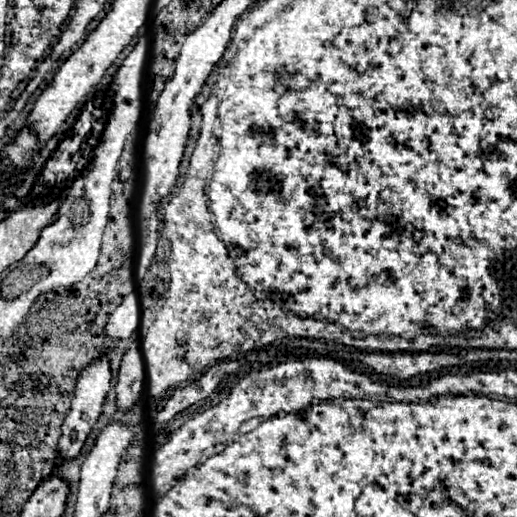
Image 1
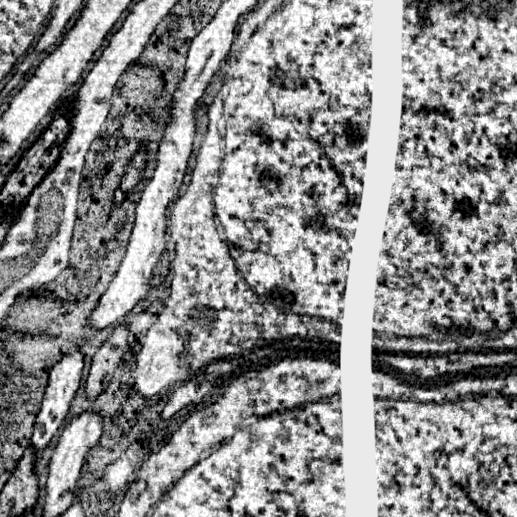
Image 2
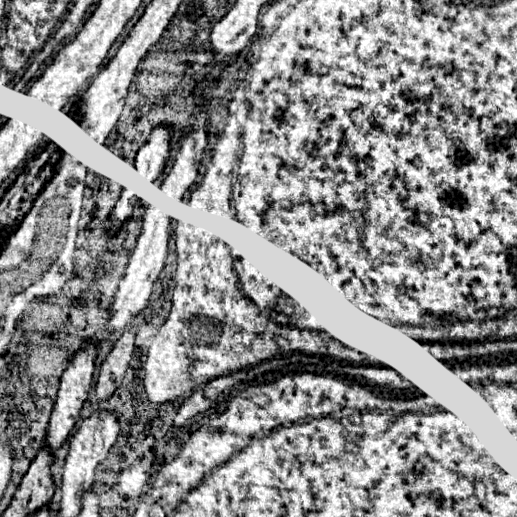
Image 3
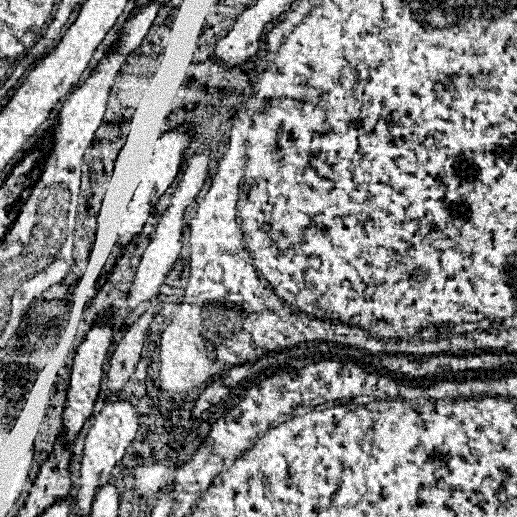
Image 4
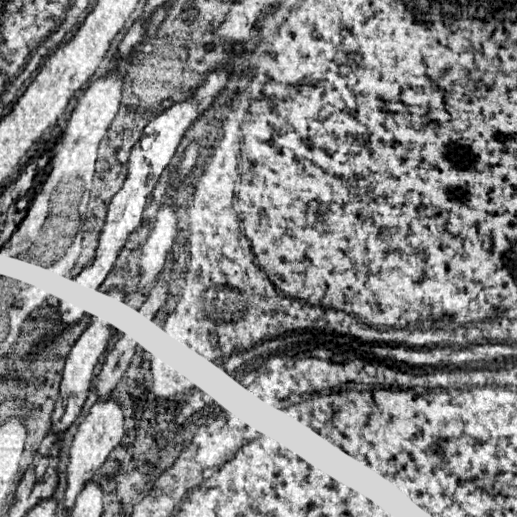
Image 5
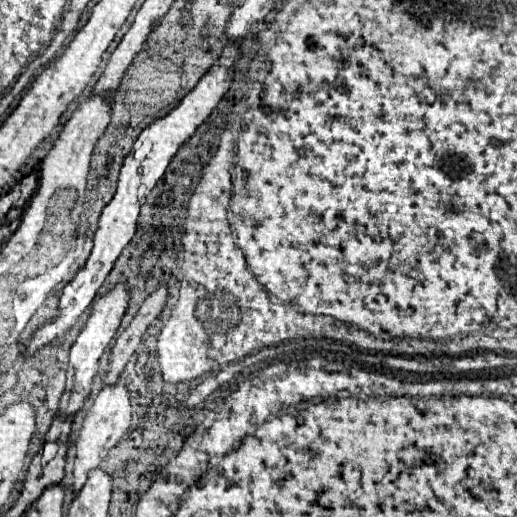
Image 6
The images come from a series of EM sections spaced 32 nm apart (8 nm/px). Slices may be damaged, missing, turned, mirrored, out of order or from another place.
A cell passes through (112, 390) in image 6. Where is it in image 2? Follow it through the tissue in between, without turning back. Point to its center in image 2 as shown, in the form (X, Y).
(79, 438)

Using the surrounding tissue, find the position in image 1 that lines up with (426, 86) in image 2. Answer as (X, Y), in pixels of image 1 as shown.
(407, 85)

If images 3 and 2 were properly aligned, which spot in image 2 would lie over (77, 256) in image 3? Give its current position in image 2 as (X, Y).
(73, 246)

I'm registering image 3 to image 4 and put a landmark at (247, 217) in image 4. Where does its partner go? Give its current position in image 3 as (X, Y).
(242, 207)

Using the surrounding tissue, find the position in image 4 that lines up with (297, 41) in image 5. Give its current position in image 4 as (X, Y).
(305, 55)

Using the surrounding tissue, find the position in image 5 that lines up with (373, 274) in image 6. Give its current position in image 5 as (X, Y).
(378, 265)

